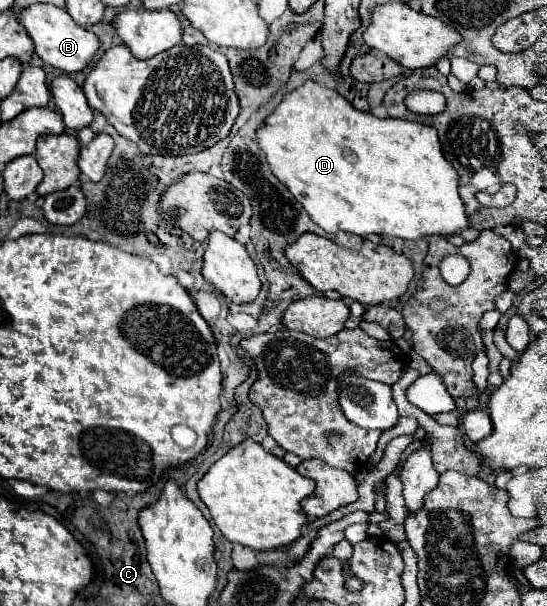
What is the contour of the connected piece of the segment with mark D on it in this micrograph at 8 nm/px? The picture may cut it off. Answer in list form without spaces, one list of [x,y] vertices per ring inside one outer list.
[[[307,81],[305,85],[301,85],[299,89],[287,93],[283,97],[279,107],[265,119],[265,123],[257,131],[257,141],[259,141],[259,147],[267,155],[267,161],[269,161],[269,167],[271,167],[273,175],[277,175],[277,179],[281,179],[281,183],[287,185],[287,189],[305,207],[305,211],[311,215],[311,219],[319,227],[323,227],[327,233],[347,231],[347,233],[355,233],[355,235],[361,235],[361,237],[377,233],[377,235],[389,235],[389,237],[401,237],[401,239],[413,239],[415,241],[415,239],[427,237],[427,235],[457,235],[463,229],[471,227],[471,221],[469,221],[469,215],[465,211],[465,205],[463,205],[463,201],[461,201],[461,197],[457,193],[459,175],[453,169],[453,165],[443,157],[441,143],[439,143],[439,137],[437,137],[437,129],[433,129],[429,125],[421,125],[421,123],[405,121],[405,119],[377,119],[371,113],[357,111],[337,91],[331,91],[331,89],[321,87],[321,85],[313,83],[313,81]]]

